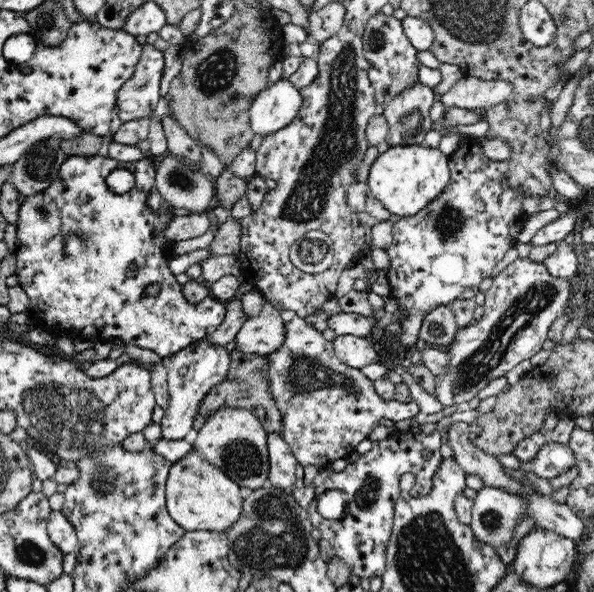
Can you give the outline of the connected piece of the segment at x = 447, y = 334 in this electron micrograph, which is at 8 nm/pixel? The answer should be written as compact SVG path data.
M446 305L432 307L423 318L419 340L424 346L448 348L457 335L457 324L452 310Z

